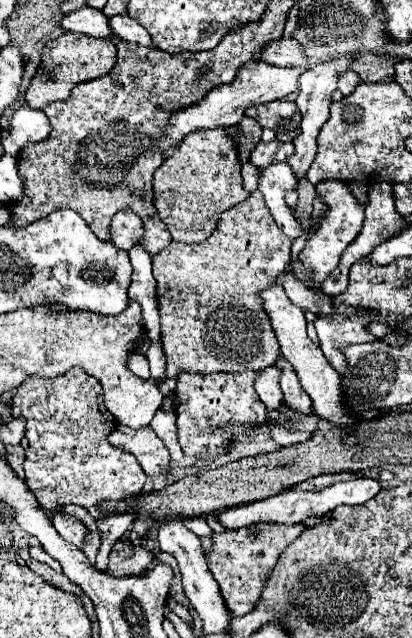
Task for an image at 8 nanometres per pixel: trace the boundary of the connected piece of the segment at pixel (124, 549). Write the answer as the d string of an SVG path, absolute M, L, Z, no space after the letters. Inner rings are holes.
M120 539L112 551L110 551L110 563L106 567L106 571L112 577L130 577L130 575L140 575L144 573L144 569L148 569L152 561L152 553L144 547L134 547L130 543L124 543L124 539Z

